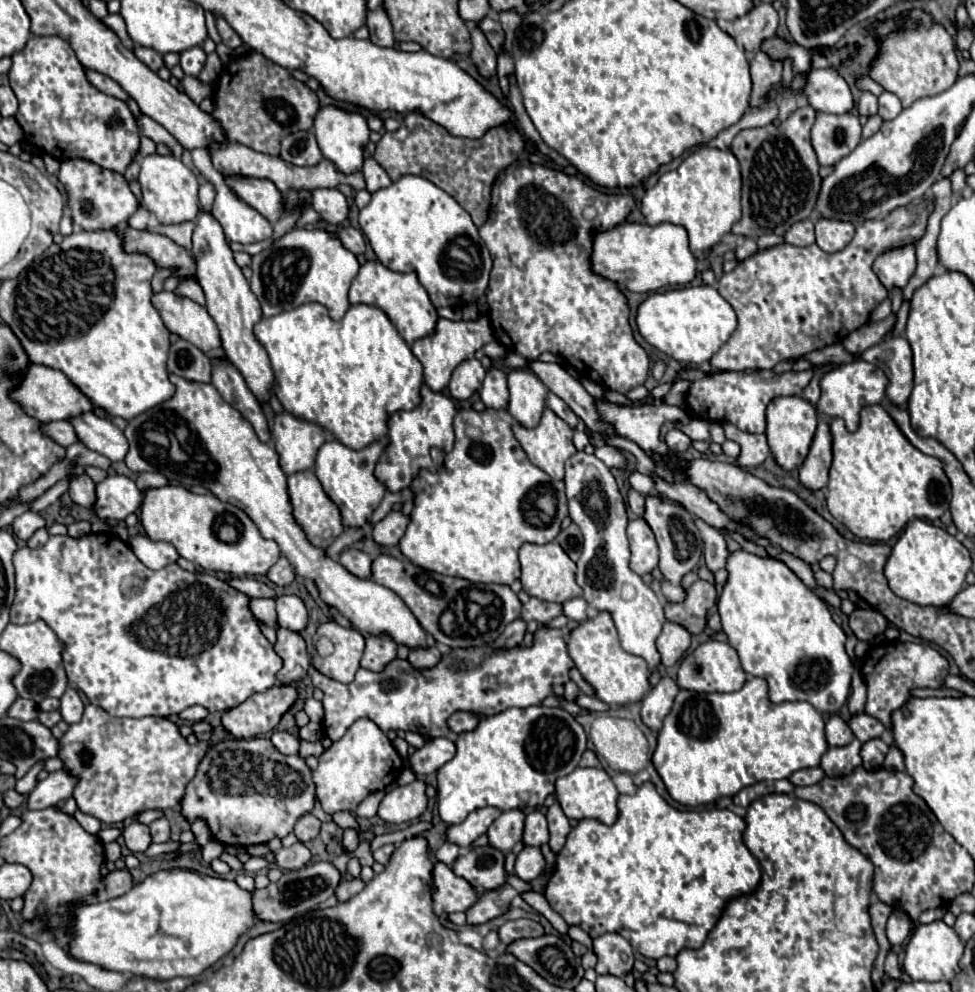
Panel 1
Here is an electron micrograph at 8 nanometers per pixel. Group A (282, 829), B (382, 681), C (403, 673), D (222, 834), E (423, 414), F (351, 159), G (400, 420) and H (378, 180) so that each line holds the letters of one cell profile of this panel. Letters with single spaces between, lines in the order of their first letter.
A D
B C
E G
F
H

